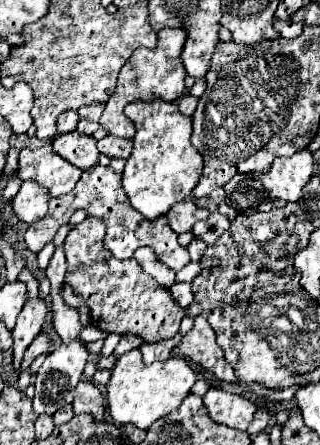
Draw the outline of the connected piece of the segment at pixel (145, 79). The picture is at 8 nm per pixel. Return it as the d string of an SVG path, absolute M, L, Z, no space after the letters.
M165 28L159 34L159 42L153 50L147 48L137 48L133 56L127 60L127 64L121 68L119 78L117 78L117 88L111 94L111 98L105 104L103 116L99 120L101 128L105 128L113 136L132 139L136 133L133 122L123 114L123 108L133 102L133 100L151 100L151 98L161 98L165 102L177 100L185 92L185 68L181 64L181 48L185 40L185 30L181 28Z

